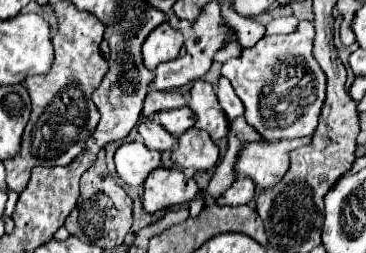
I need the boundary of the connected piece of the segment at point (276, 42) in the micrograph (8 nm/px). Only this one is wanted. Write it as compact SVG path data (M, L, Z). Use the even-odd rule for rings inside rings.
M301 20L295 32L263 36L257 46L243 48L237 58L231 58L221 68L221 74L231 82L245 106L245 120L269 142L309 136L317 128L327 78L313 58L313 36L313 22Z

